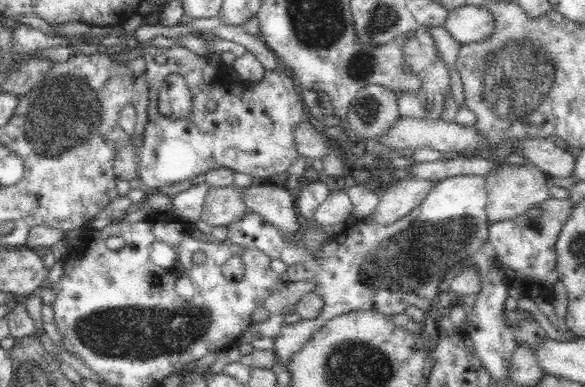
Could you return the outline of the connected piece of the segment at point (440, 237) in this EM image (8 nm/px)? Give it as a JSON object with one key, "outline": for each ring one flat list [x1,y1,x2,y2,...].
{"outline":[[460,174,455,177,437,181,428,196,413,208,406,216,390,224,379,224,371,216,352,222,341,228,332,238,324,240,318,249,310,249,303,241,301,229,292,236,285,236,279,228,264,220,259,214,246,212,240,220,230,222,229,239,240,247,254,247,268,255,270,259,280,259,287,266,287,271,281,274,283,280,305,280,313,282,312,292,322,299,322,310,318,316,308,320,301,319,294,324,285,323,275,336,272,353,278,362,289,370,291,358,308,342,313,334,332,320,338,314,348,310,373,310,382,314,395,315,404,312,406,306,418,306,424,311,431,308,435,297,439,296,449,278,462,266,473,263,473,255,489,242,489,222,485,206,487,205,487,190,484,177,478,175]]}

